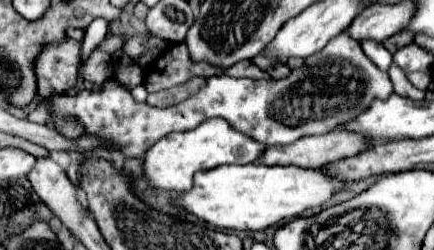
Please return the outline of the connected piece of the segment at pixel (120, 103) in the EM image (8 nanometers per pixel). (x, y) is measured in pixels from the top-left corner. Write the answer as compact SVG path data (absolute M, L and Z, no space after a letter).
M344 31L338 37L334 37L318 55L306 57L304 65L298 69L292 69L290 75L284 79L254 81L254 79L232 79L226 75L212 75L206 79L206 87L202 87L202 91L198 91L198 95L184 99L182 103L176 103L166 109L156 109L146 103L136 103L132 99L130 91L126 91L116 79L108 79L100 91L86 91L84 89L76 97L56 95L52 99L52 103L48 105L48 111L50 111L48 127L54 129L54 117L78 119L84 125L88 135L96 133L96 135L100 135L102 141L112 141L112 143L120 145L120 151L126 157L140 157L164 135L168 135L172 131L194 129L210 117L222 117L222 119L230 121L230 125L236 131L240 131L264 145L290 145L290 143L298 141L300 137L324 135L324 133L334 131L336 127L342 127L342 123L348 123L350 119L356 119L362 111L366 111L366 107L370 107L370 103L374 99L388 99L392 93L394 93L394 87L392 87L388 73L378 71L378 67L374 67L374 63L370 63L370 59L364 55L360 43L350 39L350 35L346 35L346 31Z

